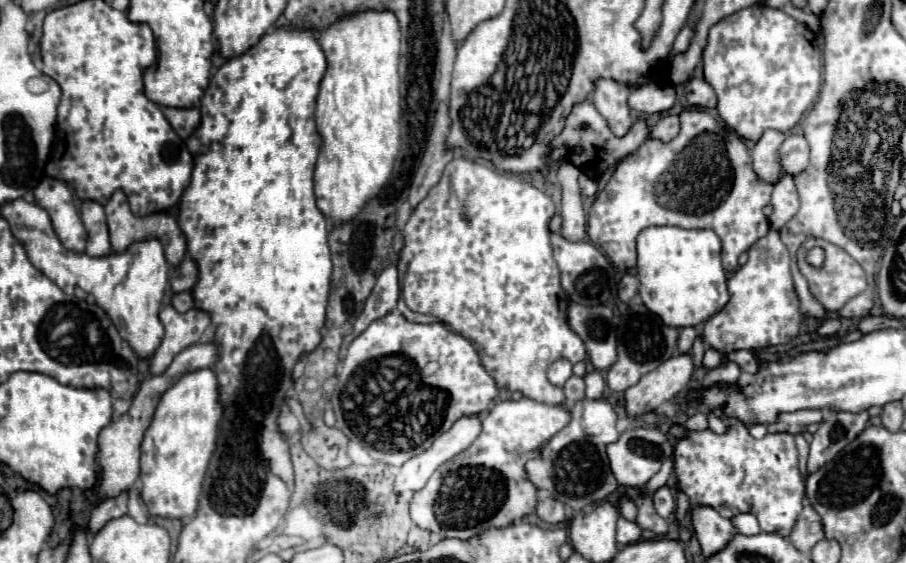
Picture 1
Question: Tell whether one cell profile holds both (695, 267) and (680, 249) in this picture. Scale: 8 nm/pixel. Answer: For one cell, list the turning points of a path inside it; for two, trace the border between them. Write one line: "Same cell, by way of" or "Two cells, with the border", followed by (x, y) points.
Same cell, by way of (688, 255)

